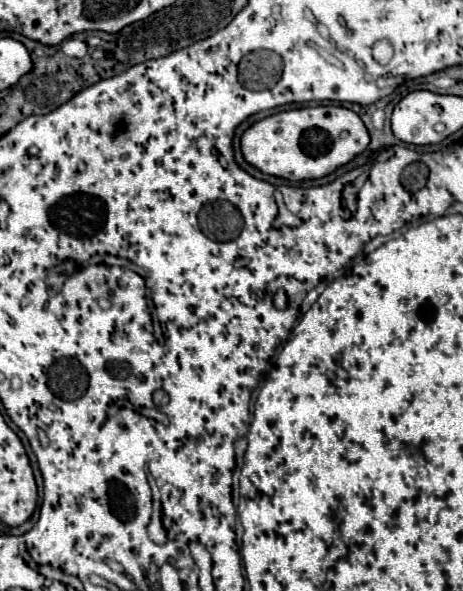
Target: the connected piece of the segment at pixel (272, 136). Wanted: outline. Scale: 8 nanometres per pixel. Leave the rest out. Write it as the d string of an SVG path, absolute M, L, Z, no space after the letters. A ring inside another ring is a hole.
M307 106L277 112L255 122L241 136L243 158L263 174L285 178L291 182L323 178L335 168L347 164L369 144L369 132L361 118L343 106Z

